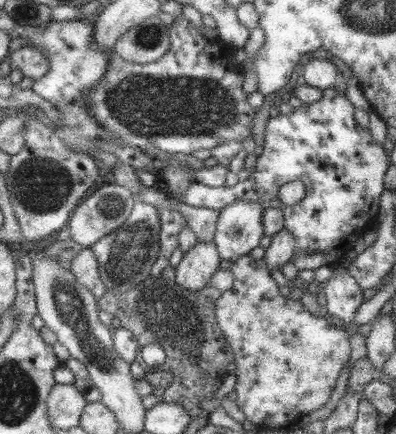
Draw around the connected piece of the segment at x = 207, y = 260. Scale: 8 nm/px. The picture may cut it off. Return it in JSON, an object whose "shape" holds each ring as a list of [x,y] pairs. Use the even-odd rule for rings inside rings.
{"shape":[[[196,241],[175,267],[175,283],[183,289],[197,291],[209,284],[210,277],[219,269],[219,258],[213,241]]]}

